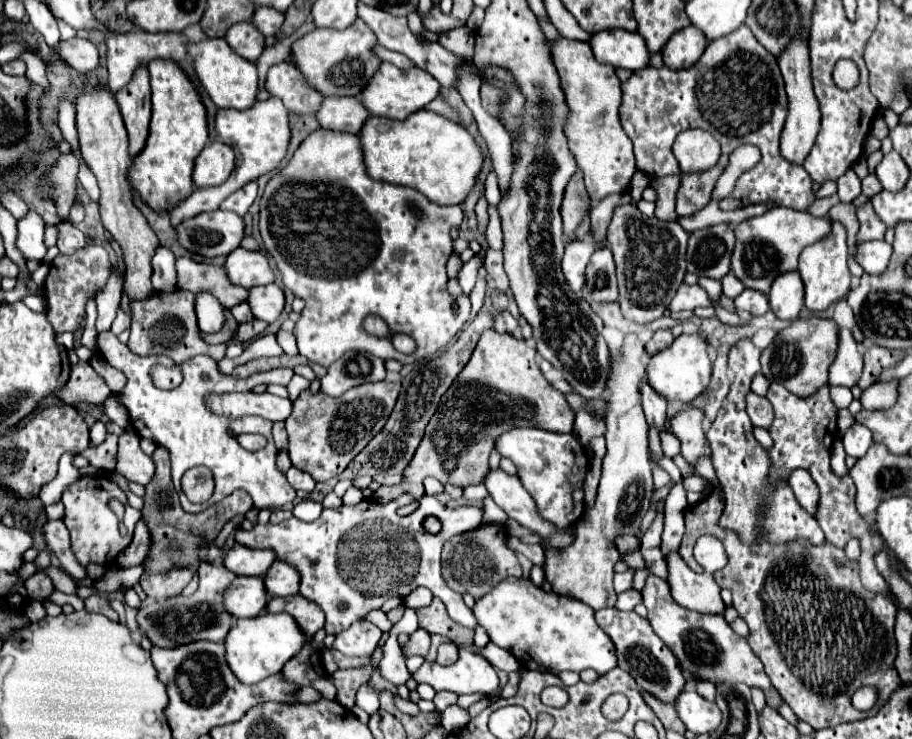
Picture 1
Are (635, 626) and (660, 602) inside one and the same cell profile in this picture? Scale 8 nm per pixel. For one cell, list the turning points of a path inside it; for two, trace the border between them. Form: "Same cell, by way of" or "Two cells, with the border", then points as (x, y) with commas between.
Two cells, with the border (647, 619), (653, 631), (677, 656), (682, 670), (688, 676)

